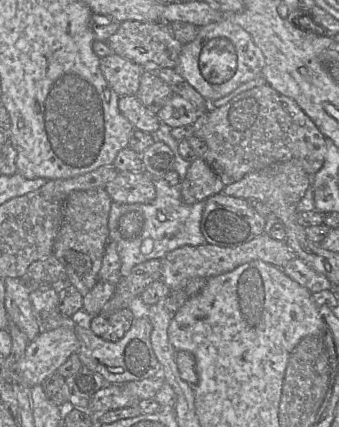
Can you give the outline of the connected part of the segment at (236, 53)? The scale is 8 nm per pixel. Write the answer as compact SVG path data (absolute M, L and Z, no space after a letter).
M228 17L199 27L195 39L184 44L174 69L203 98L215 101L261 76L265 60L251 35Z

